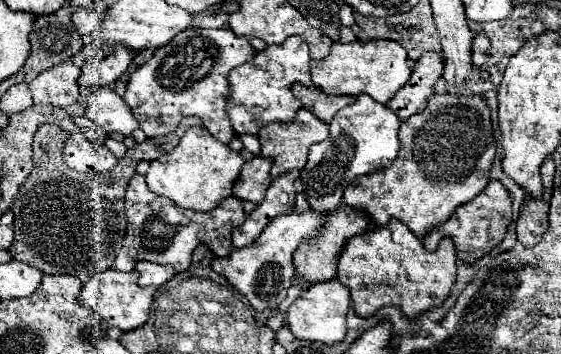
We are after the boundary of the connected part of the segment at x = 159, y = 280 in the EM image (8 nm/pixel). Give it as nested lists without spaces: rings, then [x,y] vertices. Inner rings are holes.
[[[137,262],[135,266],[139,270],[139,286],[163,286],[167,280],[175,276],[173,266],[165,264],[153,264],[153,262]]]

